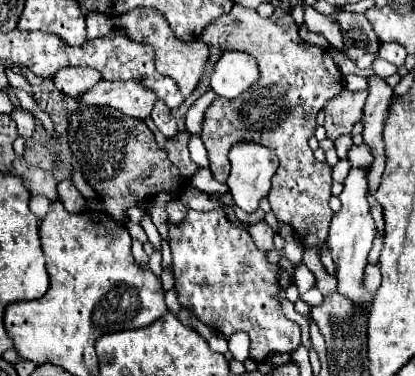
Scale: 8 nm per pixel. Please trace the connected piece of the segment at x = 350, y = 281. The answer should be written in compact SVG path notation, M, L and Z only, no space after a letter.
M351 169L343 183L343 193L339 195L343 207L339 213L333 215L327 235L327 245L333 255L335 263L335 277L337 277L337 291L345 295L355 307L363 309L365 313L371 309L373 293L363 287L363 269L367 265L367 255L371 251L371 243L375 237L375 221L369 213L369 203L365 199L367 195L367 171L365 169Z

